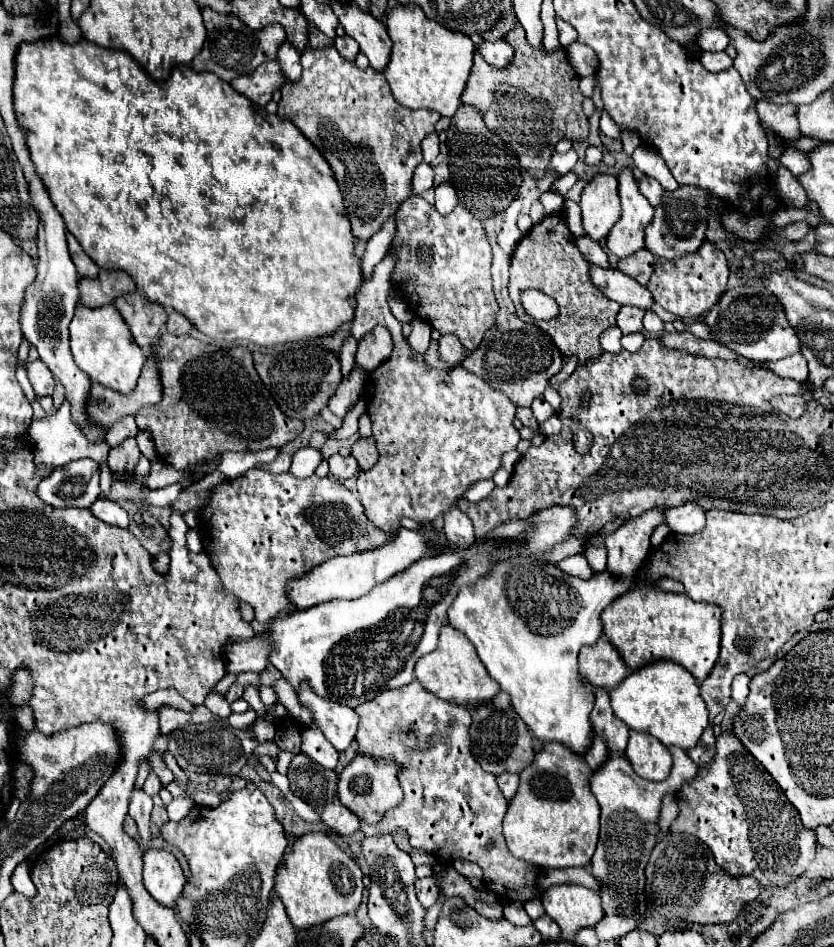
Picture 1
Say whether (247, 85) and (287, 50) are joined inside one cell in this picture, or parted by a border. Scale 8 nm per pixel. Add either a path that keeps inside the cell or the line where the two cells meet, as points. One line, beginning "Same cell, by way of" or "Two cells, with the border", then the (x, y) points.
Two cells, with the border (277, 60), (281, 68), (281, 73), (283, 74), (283, 77), (285, 78), (286, 82)

